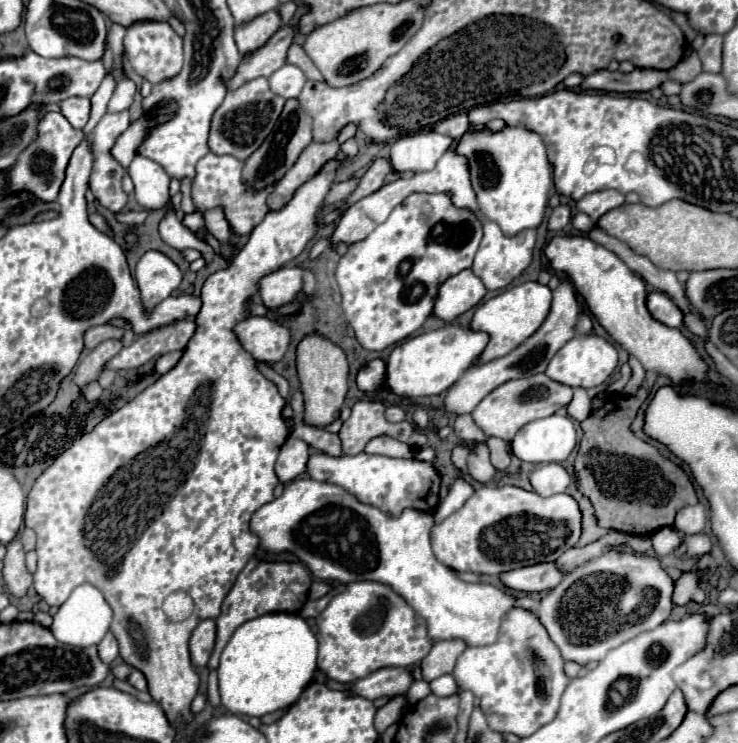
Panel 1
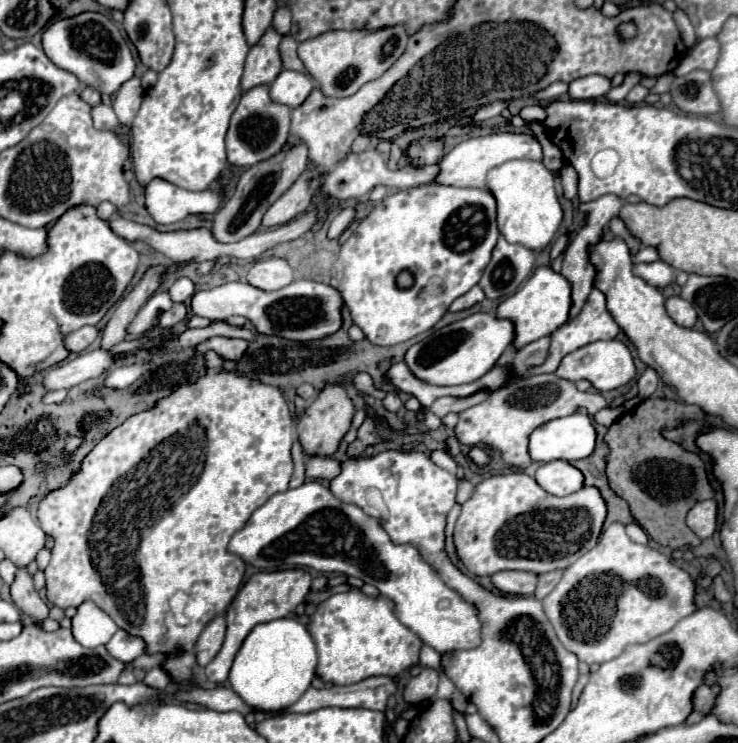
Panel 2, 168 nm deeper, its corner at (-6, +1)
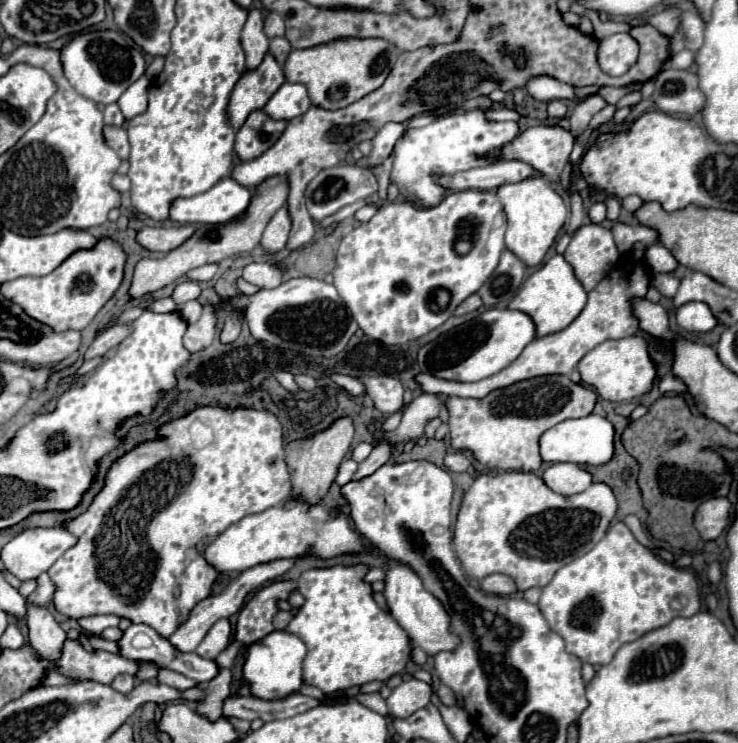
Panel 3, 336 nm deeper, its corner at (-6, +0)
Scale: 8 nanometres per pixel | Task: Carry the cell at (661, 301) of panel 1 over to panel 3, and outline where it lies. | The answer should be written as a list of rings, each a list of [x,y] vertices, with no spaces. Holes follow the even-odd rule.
[[[689,302],[681,308],[677,308],[675,320],[683,330],[693,332],[693,334],[709,332],[719,324],[717,316],[711,312],[711,308],[705,302]]]

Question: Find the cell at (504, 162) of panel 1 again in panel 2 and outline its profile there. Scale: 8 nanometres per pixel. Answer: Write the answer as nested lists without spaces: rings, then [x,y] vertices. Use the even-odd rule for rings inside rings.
[[[519,159],[497,165],[487,173],[487,189],[497,201],[497,225],[509,243],[519,243],[533,251],[549,245],[563,219],[563,211],[555,195],[555,177],[543,161]]]

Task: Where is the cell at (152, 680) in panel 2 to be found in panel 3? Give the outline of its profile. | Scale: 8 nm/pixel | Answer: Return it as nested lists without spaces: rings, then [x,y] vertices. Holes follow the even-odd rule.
[[[159,670],[159,676],[157,676],[157,682],[161,684],[167,684],[171,688],[177,688],[177,690],[189,690],[189,688],[197,688],[199,684],[191,678],[185,678],[183,674],[177,674],[173,670]]]

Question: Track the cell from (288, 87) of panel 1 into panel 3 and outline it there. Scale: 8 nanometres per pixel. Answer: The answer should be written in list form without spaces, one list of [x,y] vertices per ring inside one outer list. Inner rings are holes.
[[[285,82],[265,104],[265,114],[273,120],[291,120],[295,116],[301,116],[309,110],[311,102],[307,96],[305,86]]]

